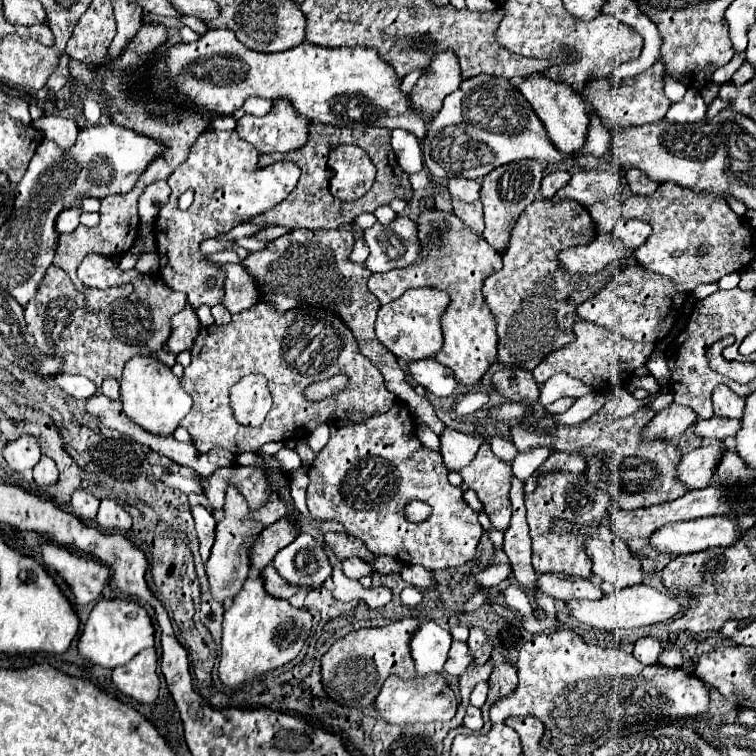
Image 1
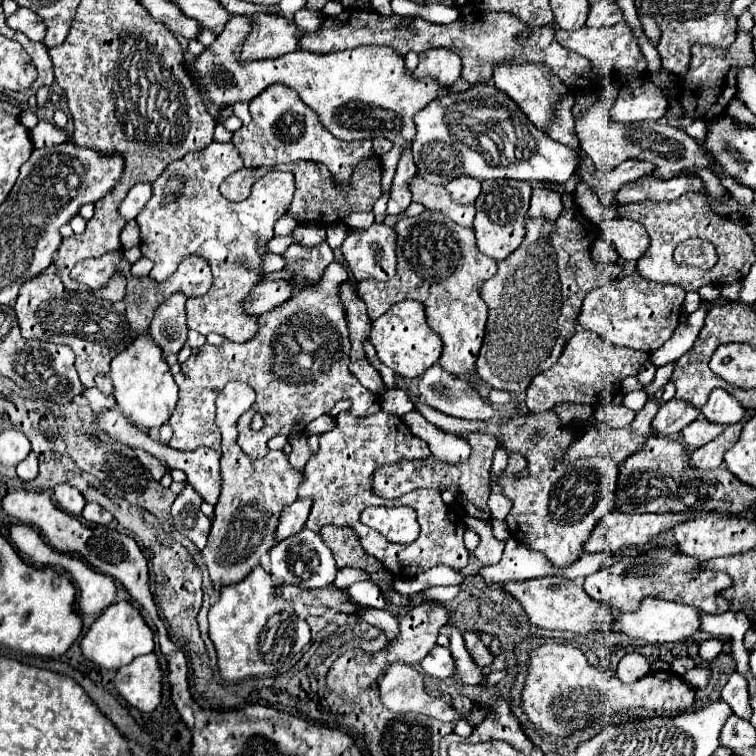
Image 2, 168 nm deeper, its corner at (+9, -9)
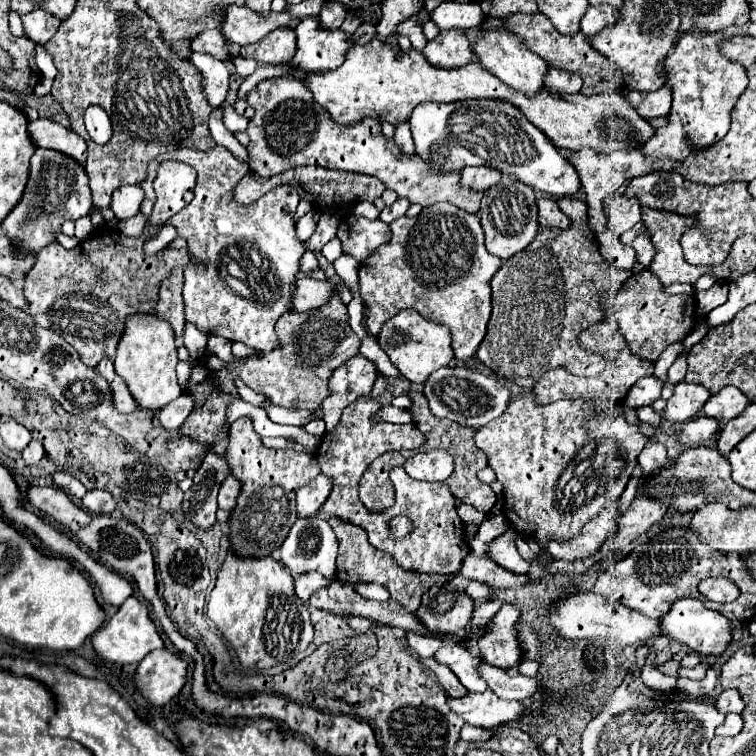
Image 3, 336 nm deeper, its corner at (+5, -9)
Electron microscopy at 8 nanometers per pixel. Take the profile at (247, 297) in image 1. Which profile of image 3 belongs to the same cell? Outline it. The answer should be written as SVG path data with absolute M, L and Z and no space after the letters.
M311 277L297 279L297 283L293 285L293 297L291 297L293 311L317 309L317 307L325 305L325 301L331 297L331 293L333 293L333 289L325 281L317 281Z

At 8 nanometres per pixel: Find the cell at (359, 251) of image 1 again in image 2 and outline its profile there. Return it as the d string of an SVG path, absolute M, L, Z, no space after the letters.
M333 261L317 285L301 289L299 293L295 293L295 297L291 297L279 309L273 309L273 311L261 315L259 331L247 343L233 343L233 341L225 339L225 343L219 347L205 343L203 347L193 349L191 357L181 365L181 371L175 375L175 381L179 385L179 401L169 417L169 425L173 427L173 437L169 441L169 447L179 449L179 451L193 451L197 447L209 447L209 449L215 449L217 453L221 453L221 433L215 423L215 399L229 381L245 381L255 391L257 399L255 399L253 407L255 407L255 411L259 409L259 413L265 419L265 427L259 433L249 429L251 417L255 413L247 411L247 413L243 413L243 417L239 421L239 425L241 425L239 445L241 445L241 449L245 449L245 453L249 457L265 457L269 453L267 441L273 435L291 435L291 433L305 431L307 423L311 423L319 415L329 413L339 399L351 399L353 405L349 411L357 417L365 417L369 413L381 411L379 395L369 393L369 389L365 389L349 373L349 329L347 329L345 309L339 299L339 285L345 279L347 279L345 267L341 263Z

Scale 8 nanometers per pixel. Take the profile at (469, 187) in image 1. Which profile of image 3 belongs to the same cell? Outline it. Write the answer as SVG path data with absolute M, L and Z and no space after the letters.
M487 166L465 167L461 171L460 182L464 187L484 192L501 179L501 173Z

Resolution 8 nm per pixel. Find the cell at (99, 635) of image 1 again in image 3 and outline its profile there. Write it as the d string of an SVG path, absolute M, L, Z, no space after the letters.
M129 597L119 607L119 611L101 629L97 629L93 633L91 643L93 643L95 653L101 655L105 661L121 663L121 665L125 665L125 663L139 663L147 653L165 647L163 639L157 633L155 623L149 617L149 609L143 603L139 603L135 597Z

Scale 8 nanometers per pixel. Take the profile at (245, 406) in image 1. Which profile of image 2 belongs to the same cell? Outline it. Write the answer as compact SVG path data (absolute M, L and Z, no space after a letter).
M227 383L217 397L217 425L223 435L221 453L221 475L223 489L219 503L215 505L215 519L209 533L203 559L207 563L213 585L231 585L245 579L253 567L259 565L263 553L275 545L275 529L285 505L297 499L297 485L301 483L303 471L291 467L289 457L283 451L267 453L263 459L251 459L237 445L237 419L241 413L251 409L255 395L243 383Z

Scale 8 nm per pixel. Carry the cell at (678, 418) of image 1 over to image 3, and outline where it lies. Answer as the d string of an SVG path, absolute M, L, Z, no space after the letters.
M685 381L677 383L673 397L667 401L667 407L663 411L665 421L685 423L685 421L693 419L705 405L707 397L709 397L709 391L705 391L705 387L685 383Z

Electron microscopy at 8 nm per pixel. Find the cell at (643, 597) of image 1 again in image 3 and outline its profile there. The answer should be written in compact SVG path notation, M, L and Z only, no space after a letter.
M679 599L671 605L671 609L661 617L661 631L667 639L685 643L687 647L695 649L701 655L721 655L727 645L731 643L731 621L725 619L721 613L707 609L699 599Z

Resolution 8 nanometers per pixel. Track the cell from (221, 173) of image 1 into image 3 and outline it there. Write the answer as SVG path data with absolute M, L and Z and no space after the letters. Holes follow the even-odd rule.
M217 145L211 151L197 151L197 149L179 149L179 151L171 151L165 153L161 157L157 157L155 161L151 161L149 169L147 169L147 179L141 183L143 191L145 191L145 201L141 203L141 213L147 217L151 217L153 205L155 205L155 191L153 191L153 179L157 175L157 167L163 159L177 159L183 161L187 165L191 165L197 171L197 189L195 189L195 197L193 201L179 211L179 215L175 215L173 219L169 219L167 223L173 225L177 229L179 237L187 239L187 247L193 253L193 263L188 265L184 271L183 299L185 299L185 319L189 323L193 323L199 331L207 333L207 335L223 335L229 341L241 341L247 347L255 349L255 351L269 351L277 345L277 335L273 331L277 317L281 317L281 313L291 311L289 305L289 297L291 297L291 287L295 281L295 273L299 271L299 259L305 253L305 245L301 241L297 241L295 237L295 223L293 223L293 213L295 207L299 203L299 195L291 185L277 185L275 189L271 189L267 195L263 195L263 199L255 201L253 205L237 205L233 201L233 187L239 183L241 177L245 177L249 173L249 165L247 161L237 159L229 149ZM221 267L227 267L231 275L239 275L235 267L243 269L241 273L241 281L247 285L247 295L239 295L239 291L233 285L227 285L221 279Z

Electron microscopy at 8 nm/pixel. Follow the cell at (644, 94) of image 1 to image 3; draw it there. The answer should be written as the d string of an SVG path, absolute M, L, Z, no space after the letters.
M661 87L657 91L627 91L627 101L633 105L633 109L645 117L667 117L671 111L671 89Z

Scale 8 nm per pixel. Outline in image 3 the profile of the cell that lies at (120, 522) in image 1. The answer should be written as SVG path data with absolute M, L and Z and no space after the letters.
M87 491L87 495L83 497L83 505L87 511L91 511L93 515L111 515L115 509L115 501L111 497L111 493L107 491Z

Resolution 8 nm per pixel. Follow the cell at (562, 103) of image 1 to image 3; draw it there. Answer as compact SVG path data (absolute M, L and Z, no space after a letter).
M485 19L481 23L481 29L485 31L485 35L475 43L475 53L479 57L479 63L493 73L495 77L499 77L505 85L509 85L511 89L523 93L525 97L533 97L543 89L543 77L547 75L547 63L537 57L533 51L529 51L519 37L515 37L513 33L509 33L503 23L499 19Z

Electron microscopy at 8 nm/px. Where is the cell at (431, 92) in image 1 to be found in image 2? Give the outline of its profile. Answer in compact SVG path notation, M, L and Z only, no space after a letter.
M429 49L419 53L419 65L413 77L433 77L441 85L453 85L461 77L461 59L451 49Z

